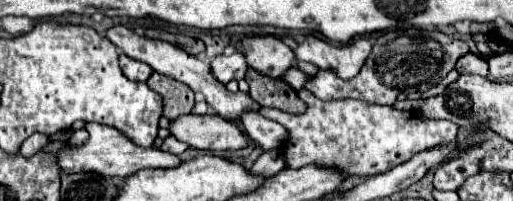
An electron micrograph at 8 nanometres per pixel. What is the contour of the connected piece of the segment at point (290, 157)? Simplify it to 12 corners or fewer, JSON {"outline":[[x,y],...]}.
{"outline":[[324,102],[304,114],[258,110],[288,130],[286,168],[374,176],[456,140],[458,126]]}

